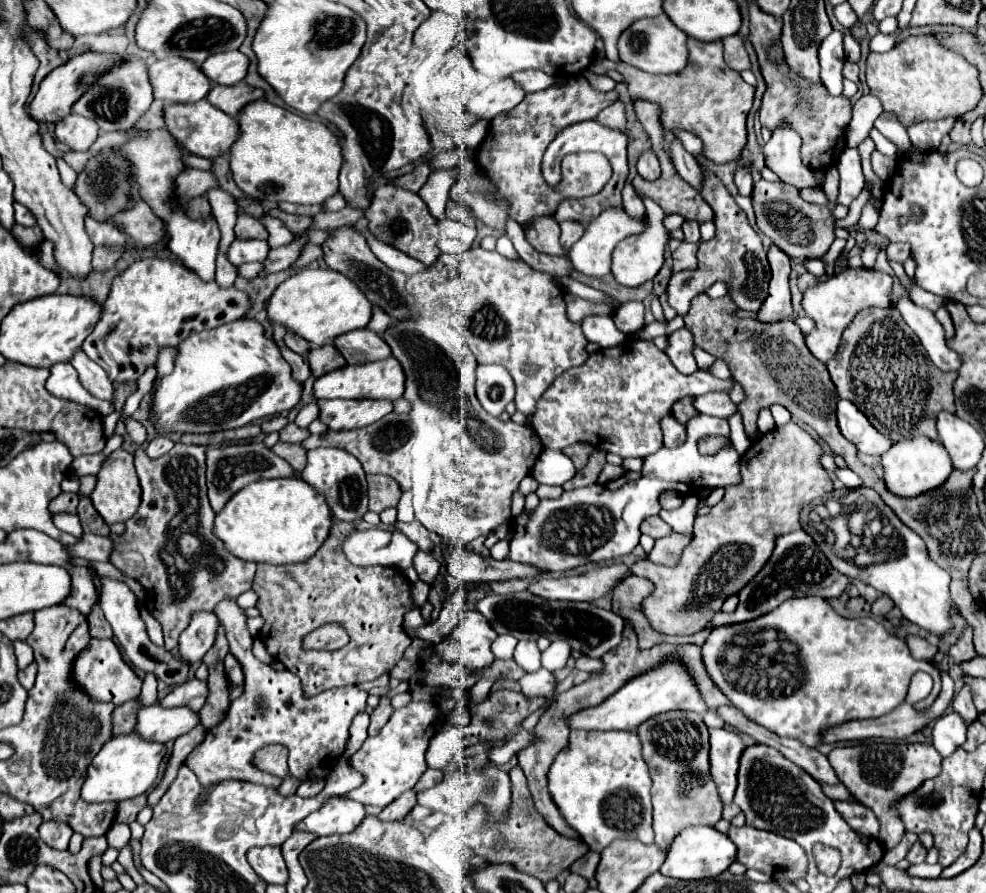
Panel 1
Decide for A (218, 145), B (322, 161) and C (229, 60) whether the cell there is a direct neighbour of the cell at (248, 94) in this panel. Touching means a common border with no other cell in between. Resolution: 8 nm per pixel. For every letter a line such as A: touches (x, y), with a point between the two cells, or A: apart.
A: touches (219, 108)
B: touches (249, 103)
C: touches (228, 85)

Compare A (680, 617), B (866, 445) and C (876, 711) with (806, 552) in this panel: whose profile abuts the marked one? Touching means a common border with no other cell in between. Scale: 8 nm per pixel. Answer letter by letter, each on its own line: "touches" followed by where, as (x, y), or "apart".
A: touches (768, 557)
B: apart
C: touches (771, 611)

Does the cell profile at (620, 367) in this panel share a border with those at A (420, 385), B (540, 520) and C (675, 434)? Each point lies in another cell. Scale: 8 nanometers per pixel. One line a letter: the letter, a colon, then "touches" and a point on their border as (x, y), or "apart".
A: touches (537, 434)
B: touches (653, 453)
C: touches (661, 428)

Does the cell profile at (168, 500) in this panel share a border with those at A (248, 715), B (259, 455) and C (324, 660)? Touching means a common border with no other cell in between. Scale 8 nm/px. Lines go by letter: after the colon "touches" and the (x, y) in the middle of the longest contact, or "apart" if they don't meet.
A: touches (222, 599)
B: touches (207, 497)
C: touches (254, 575)

